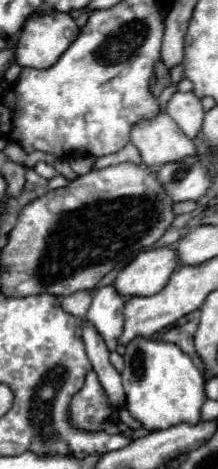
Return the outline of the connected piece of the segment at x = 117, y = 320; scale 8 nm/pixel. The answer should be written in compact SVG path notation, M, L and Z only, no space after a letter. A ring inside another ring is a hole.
M114 286L96 290L86 322L100 332L110 350L118 348L118 338L124 330L124 298L114 290Z

